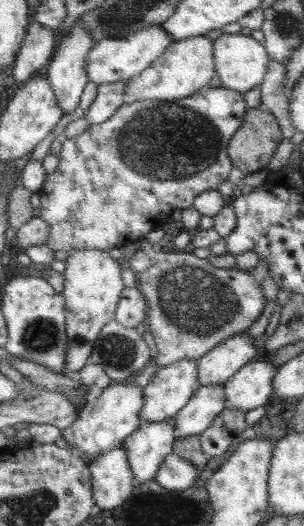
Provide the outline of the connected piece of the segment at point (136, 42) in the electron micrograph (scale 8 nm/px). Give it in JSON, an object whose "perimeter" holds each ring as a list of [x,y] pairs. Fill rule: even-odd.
{"perimeter":[[[163,25],[144,26],[138,33],[131,33],[126,38],[105,38],[96,45],[88,59],[90,80],[98,85],[130,81],[153,66],[161,56],[173,47],[175,40]]]}

